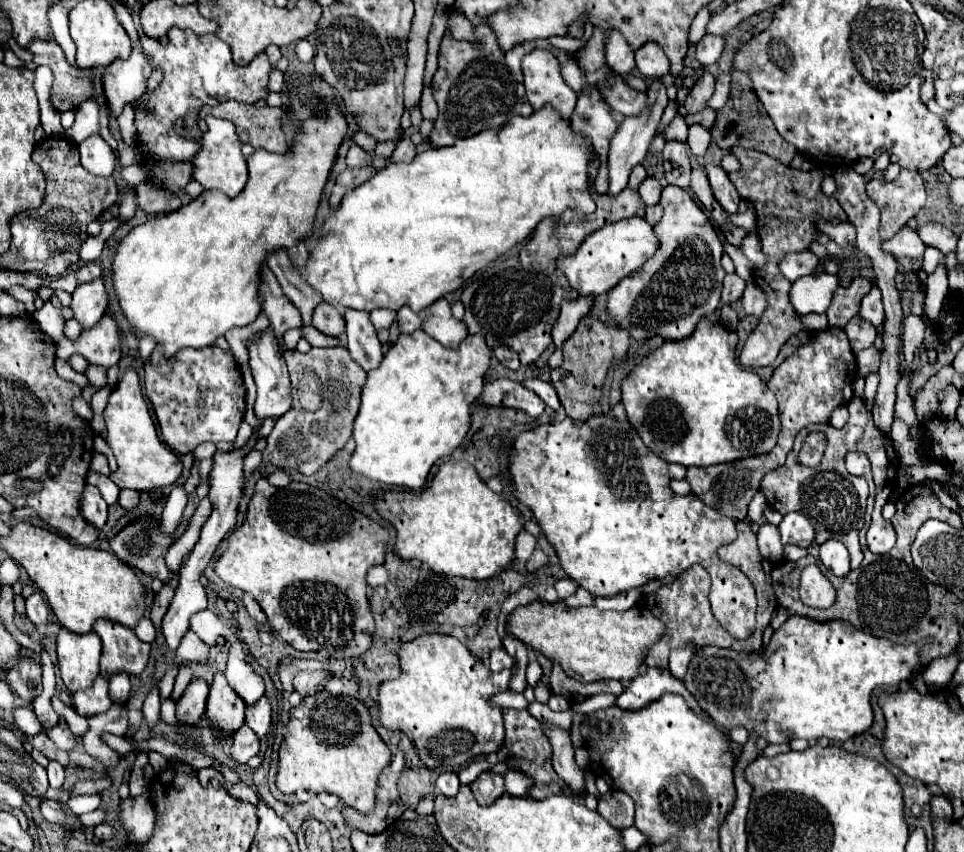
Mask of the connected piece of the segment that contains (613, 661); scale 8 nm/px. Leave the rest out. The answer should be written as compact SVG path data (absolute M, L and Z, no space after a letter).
M536 600L510 612L508 632L512 632L512 636L516 636L534 652L546 656L548 660L556 660L568 676L580 682L606 678L622 682L640 674L640 664L644 664L646 648L660 640L664 624L644 606L634 606L626 612L602 612L596 606L568 608L564 600L554 604Z

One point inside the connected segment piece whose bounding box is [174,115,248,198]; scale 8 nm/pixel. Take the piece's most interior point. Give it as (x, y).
(219, 164)

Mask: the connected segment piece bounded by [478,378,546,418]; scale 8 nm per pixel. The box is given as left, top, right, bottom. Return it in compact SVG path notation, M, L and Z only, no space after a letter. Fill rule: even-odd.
M506 378L486 384L478 402L490 404L490 406L520 408L534 418L538 418L546 408L546 404L532 390L528 390L520 382L512 382L512 380L506 380Z

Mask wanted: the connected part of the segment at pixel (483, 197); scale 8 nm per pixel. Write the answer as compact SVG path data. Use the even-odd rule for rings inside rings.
M546 104L546 108L540 108L536 112L532 112L532 116L527 118L521 116L512 117L504 128L492 128L488 132L480 132L480 136L470 136L464 140L456 140L454 146L448 148L430 148L426 152L416 154L416 158L410 164L388 164L386 168L378 170L368 182L364 182L362 186L358 186L356 190L352 190L350 194L344 196L342 204L338 210L330 212L330 216L324 222L324 238L320 238L320 242L316 244L308 264L300 270L302 278L308 280L308 284L312 288L316 288L324 302L338 306L338 308L354 308L354 310L366 310L372 312L374 308L390 308L390 310L398 310L402 306L410 306L414 312L420 312L422 308L430 306L432 302L436 302L438 298L442 298L448 292L458 290L476 270L484 268L486 264L490 264L492 260L504 256L508 250L512 250L516 244L528 240L532 236L532 232L536 230L536 226L544 220L544 218L552 218L558 220L562 216L564 210L568 208L576 208L576 212L584 212L584 216L588 212L596 210L596 204L590 196L590 174L588 174L588 164L590 160L596 156L596 150L592 150L592 144L584 144L584 140L580 140L580 136L576 136L576 132L572 132L570 120L564 120L560 116L560 112L556 112L550 104Z

